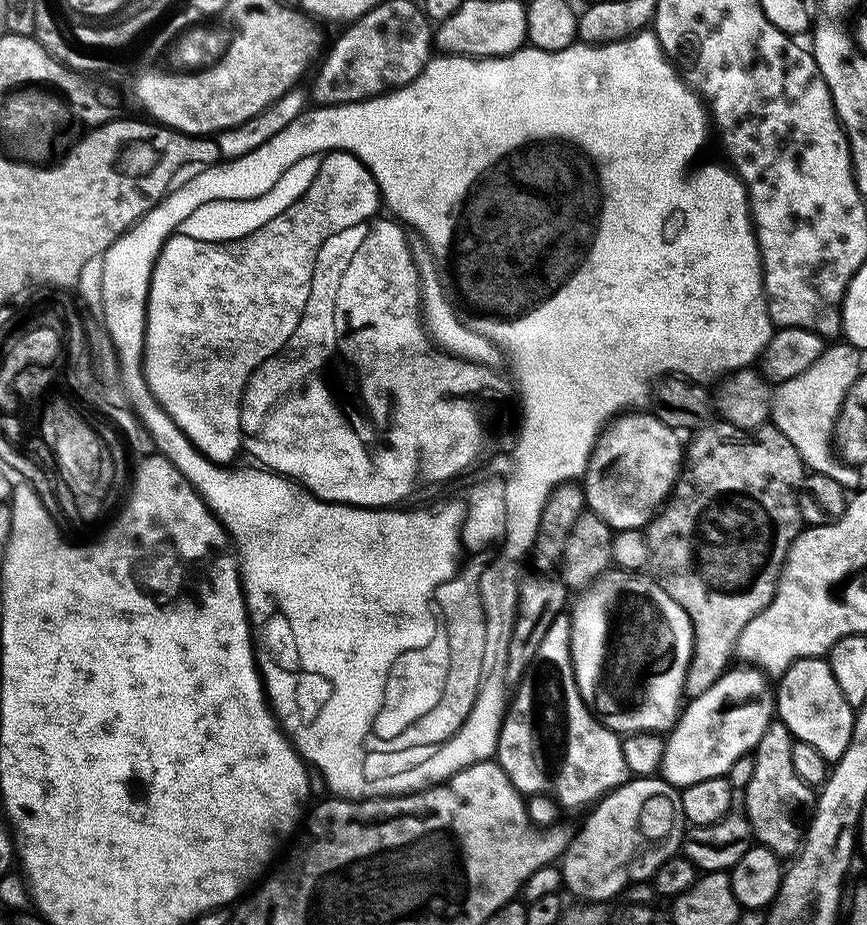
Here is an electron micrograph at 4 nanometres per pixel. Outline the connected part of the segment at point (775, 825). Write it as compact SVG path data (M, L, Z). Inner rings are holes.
M770 723L755 746L752 756L754 774L750 774L750 782L742 792L742 812L752 827L753 837L781 858L799 853L814 808L813 789L794 774L794 762L790 762L793 743L794 737L787 726Z

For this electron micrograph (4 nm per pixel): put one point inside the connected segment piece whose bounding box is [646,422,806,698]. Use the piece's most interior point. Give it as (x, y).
(718, 543)

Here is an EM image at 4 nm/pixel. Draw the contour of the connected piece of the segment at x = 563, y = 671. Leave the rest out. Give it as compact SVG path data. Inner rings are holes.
M567 615L550 622L534 662L514 692L512 709L503 713L494 748L496 744L495 759L517 792L539 796L552 784L551 795L561 809L587 809L629 779L621 737L597 719L580 696L572 671L572 622Z

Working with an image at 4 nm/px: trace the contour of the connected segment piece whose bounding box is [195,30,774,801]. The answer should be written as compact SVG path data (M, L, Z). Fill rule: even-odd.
M643 30L643 31L640 31L640 32L638 32L638 33L636 33L636 35L634 35L634 36L629 36L629 37L628 37L628 39L626 39L626 40L615 40L615 41L613 41L613 43L612 43L612 44L603 44L603 43L598 43L598 44L589 44L589 43L585 43L585 42L573 42L573 43L572 43L572 44L571 44L571 45L569 45L569 47L568 47L568 48L564 48L564 49L558 49L558 50L557 50L557 52L547 52L547 51L546 51L546 49L540 49L540 48L535 48L535 47L533 47L533 46L525 46L525 47L523 47L523 48L521 48L521 49L520 49L520 51L519 51L519 52L514 52L514 53L512 53L512 55L511 55L511 56L497 56L497 57L495 57L495 58L480 58L480 59L476 59L476 58L473 58L473 57L471 57L471 56L457 56L457 55L455 55L455 54L436 54L436 55L433 55L433 56L432 56L432 57L431 57L431 59L429 59L429 61L428 61L428 65L426 65L426 66L425 66L425 68L424 68L424 69L423 69L423 70L422 70L422 71L421 71L421 72L420 72L420 73L419 73L419 74L418 74L418 78L414 78L414 79L413 79L413 80L411 80L411 82L409 82L409 83L408 83L408 84L407 84L407 85L406 85L406 86L402 86L402 87L401 87L401 88L393 88L393 89L391 89L391 90L389 90L389 91L387 91L387 92L385 92L385 93L384 93L384 95L382 95L382 96L374 96L374 97L372 97L372 99L371 99L371 100L360 100L360 101L358 101L358 102L357 102L357 103L356 103L356 104L344 104L344 144L346 144L346 146L326 146L326 148L320 148L320 114L318 114L318 106L312 106L312 107L309 107L309 108L308 108L308 109L307 109L307 110L306 110L306 111L304 111L304 113L303 113L303 114L302 114L302 115L300 115L300 116L299 116L299 117L298 117L298 118L294 118L294 122L293 122L293 123L292 123L292 124L291 124L291 125L290 125L290 126L286 126L286 130L282 130L282 131L280 131L280 132L279 132L279 134L274 134L274 138L270 138L270 142L266 142L266 143L265 143L265 144L263 144L263 145L262 145L262 146L258 146L258 150L259 150L259 152L260 152L260 160L272 160L272 164L276 164L276 172L272 172L272 176L276 176L276 180L280 180L280 176L284 176L284 172L288 172L288 168L296 168L296 176L370 176L370 182L372 182L372 186L374 186L374 192L378 192L378 200L381 200L381 201L382 201L382 202L381 202L381 204L380 204L380 206L378 206L378 212L374 212L374 214L373 214L373 215L372 215L372 218L371 218L371 221L370 221L370 227L372 227L372 232L368 232L368 233L366 233L366 234L365 234L365 236L364 236L364 248L360 248L360 249L358 249L358 250L357 250L357 252L336 252L336 253L334 253L334 254L333 254L333 256L332 256L332 269L330 269L330 270L329 270L329 272L328 272L328 273L326 273L326 274L325 274L325 276L324 276L324 280L325 280L325 281L324 281L324 280L320 280L320 276L319 276L319 275L316 275L316 274L314 274L314 275L312 275L312 277L311 277L311 278L310 278L310 294L309 294L309 298L308 298L308 303L309 303L309 305L311 305L311 307L312 307L312 308L314 308L314 307L316 307L316 308L320 308L320 307L321 307L321 308L320 308L320 312L311 312L311 310L305 310L305 309L297 309L297 311L298 311L298 312L299 312L299 313L300 313L300 315L299 315L299 316L298 316L298 317L296 317L296 321L297 321L297 322L298 322L298 323L295 323L295 324L294 324L294 325L293 325L293 327L292 327L292 330L291 330L291 332L289 332L289 334L288 334L288 336L285 336L285 338L284 338L284 340L281 340L281 342L280 342L280 345L277 345L277 346L276 346L276 348L274 348L274 349L273 349L273 350L272 350L272 352L268 352L268 355L266 355L266 356L262 356L262 357L260 357L260 360L257 360L257 361L256 361L256 364L254 364L254 365L252 365L252 368L250 368L250 369L249 369L249 372L248 372L248 374L247 374L247 376L246 376L246 377L244 377L244 384L242 384L242 385L241 385L241 390L240 390L240 397L239 397L239 399L238 399L238 400L237 400L237 403L238 403L238 406L239 406L239 420L240 420L240 421L242 421L242 424L244 424L244 428L266 428L266 430L272 430L272 446L274 446L274 448L276 448L276 454L274 454L274 458L278 458L278 446L280 446L280 464L282 464L282 458L286 458L286 462L284 462L284 464L296 464L296 480L297 480L297 482L299 482L299 483L300 483L300 484L301 484L301 485L302 485L302 486L303 486L303 487L304 487L304 488L305 488L305 489L307 489L307 488L309 488L309 490L310 490L310 491L312 491L312 492L307 492L307 490L302 490L302 488L292 488L292 484L284 484L284 480L276 480L276 476L264 476L264 475L263 475L263 474L262 474L262 473L260 473L260 472L237 472L237 473L235 473L235 474L230 474L230 470L229 470L229 469L228 469L228 468L227 468L227 467L224 467L224 468L219 468L219 467L218 467L218 466L213 466L213 467L212 467L212 470L204 470L204 480L202 480L202 482L200 482L200 484L199 484L199 486L198 486L198 487L197 487L197 488L195 488L195 489L196 489L196 491L197 491L197 492L199 492L199 494L200 494L200 496L201 496L201 498L203 498L203 500L204 500L204 503L205 503L205 504L207 504L207 506L208 506L208 509L210 509L210 511L211 511L211 512L212 512L212 515L213 515L213 516L215 516L215 517L216 517L216 519L217 519L217 520L219 520L219 521L220 521L220 523L221 523L221 524L223 524L223 525L224 525L224 527L225 527L225 529L226 529L226 531L227 531L227 533L228 533L228 535L229 535L229 537L230 537L230 539L231 539L231 541L232 541L232 543L233 543L233 545L234 545L234 548L235 548L235 551L236 551L236 552L237 552L237 553L238 553L238 560L239 560L239 565L240 565L240 570L241 570L241 573L242 573L242 583L243 583L243 586L244 586L244 598L245 598L245 601L246 601L246 603L247 603L247 606L248 606L248 615L249 615L249 617L250 617L250 627L251 627L251 629L252 629L252 631L253 631L253 633L254 633L254 651L255 651L255 653L256 653L256 663L257 663L257 665L258 665L258 671L259 671L259 673L260 673L260 675L261 675L261 677L262 677L262 683L263 683L263 686L264 686L264 690L265 690L265 693L266 693L266 699L267 699L267 701L268 701L268 703L269 703L269 705L270 705L270 707L271 707L271 709L272 709L272 711L273 711L273 713L274 713L274 715L275 715L275 717L276 717L276 719L277 719L277 721L278 721L278 723L279 723L279 725L280 725L280 727L281 727L281 729L282 729L282 731L283 731L283 733L284 733L284 735L285 735L285 736L287 736L287 737L288 737L288 739L289 739L289 740L291 740L291 742L292 742L292 747L293 747L293 748L295 748L295 749L296 749L296 751L297 751L297 752L299 752L299 753L300 753L300 755L301 755L301 757L303 757L303 759L304 759L304 760L305 760L305 761L307 761L307 763L308 763L308 764L309 764L309 765L311 765L311 767L312 767L312 768L313 768L313 769L315 769L315 768L314 768L314 767L316 767L316 768L317 768L317 770L318 770L318 771L320 771L320 776L321 776L321 778L322 778L322 779L324 779L324 780L325 780L325 782L326 782L326 783L328 783L328 788L329 788L329 790L330 790L330 791L332 791L332 792L329 792L329 793L331 793L331 795L332 795L332 796L333 796L333 797L336 797L336 798L343 798L343 799L346 799L346 800L358 800L358 801L361 801L361 800L363 800L363 799L365 799L365 798L387 798L387 797L390 797L390 796L399 796L399 795L401 795L401 794L407 794L407 793L409 793L409 792L419 792L419 791L421 791L421 790L423 790L423 789L425 789L425 788L427 788L427 787L429 787L429 785L431 785L431 784L432 784L432 783L433 783L433 782L443 782L443 781L445 781L445 780L447 780L447 779L448 779L448 777L450 777L450 776L454 776L454 775L456 775L456 773L457 773L457 772L460 772L460 771L461 771L461 770L463 770L463 769L464 769L464 768L468 768L468 767L469 767L469 766L470 766L470 765L472 765L472 764L478 764L478 763L481 763L481 761L483 761L483 760L484 760L484 759L485 759L485 756L484 756L484 747L486 747L486 746L487 746L487 744L488 744L488 747L489 747L489 744L490 744L490 741L491 741L491 740L492 740L492 739L493 739L493 737L492 737L492 736L491 736L491 735L490 735L490 733L488 733L488 728L492 728L492 724L480 724L480 716L476 716L476 712L472 712L472 716L468 716L468 704L472 704L472 692L476 692L476 680L480 680L480 668L481 668L481 666L480 666L480 664L484 664L484 660L492 660L492 652L488 652L488 648L489 648L489 646L490 646L490 645L488 645L488 644L484 644L484 640L480 640L480 636L476 636L476 632L500 632L500 628L488 628L488 624L484 624L484 615L485 615L485 613L484 613L484 612L483 612L483 611L481 611L481 608L480 608L480 604L479 604L479 602L478 602L478 596L488 596L488 592L492 592L492 596L496 596L496 588L489 588L489 586L488 586L488 585L489 585L489 583L488 583L488 580L492 580L492 572L496 572L496 576L500 576L500 572L504 572L504 576L508 576L508 564L512 564L512 560L521 560L521 561L523 561L523 560L524 560L524 559L525 559L525 556L526 556L526 554L525 554L525 553L524 553L524 551L526 551L526 550L527 550L527 548L528 548L528 551L529 551L529 549L531 549L531 548L532 548L532 547L533 547L533 544L534 544L534 541L535 541L535 540L536 540L536 538L537 538L537 533L538 533L538 529L539 529L539 527L540 527L540 516L541 516L541 514L543 514L543 510L544 510L544 507L545 507L545 506L546 506L546 504L547 504L547 500L548 500L548 497L549 497L549 496L550 496L550 495L551 495L551 493L552 493L552 492L553 492L553 491L555 491L555 489L556 489L556 488L557 488L557 487L559 487L559 485L560 485L560 484L566 484L566 483L569 483L569 482L572 482L572 481L575 481L575 480L576 480L576 479L577 479L577 478L580 478L580 477L583 477L583 475L584 475L584 473L585 473L585 472L587 472L587 471L588 471L588 457L589 457L589 456L591 456L591 455L592 455L592 450L593 450L593 448L595 448L595 447L596 447L596 441L597 441L597 440L599 440L599 439L600 439L600 433L601 433L601 432L603 432L603 431L604 431L604 429L605 429L605 427L606 427L606 425L607 425L607 424L608 424L608 423L609 423L609 421L611 421L611 420L612 420L612 419L613 419L613 418L616 418L616 417L619 417L619 416L620 416L620 415L621 415L621 414L624 414L624 413L627 413L627 412L628 412L628 411L629 411L629 410L636 410L636 409L639 409L639 408L636 408L636 407L638 407L638 406L639 406L639 404L644 404L644 403L646 403L646 402L647 402L647 400L650 400L650 385L651 385L651 384L652 384L652 383L653 383L653 381L655 381L655 380L656 380L656 379L657 379L657 378L664 378L664 377L667 377L667 376L668 376L668 375L669 375L669 374L675 374L675 375L676 375L676 376L677 376L677 377L680 377L680 378L687 378L687 379L689 379L689 380L691 380L691 381L693 381L693 382L709 382L709 381L708 381L708 380L712 380L712 379L714 379L714 378L715 378L715 376L722 376L722 377L721 377L721 378L724 378L724 377L727 377L727 376L728 376L728 375L729 375L729 374L731 374L731 373L733 373L733 372L735 372L735 371L736 371L736 370L737 370L737 369L747 369L747 368L748 368L748 367L749 367L749 365L751 365L751 364L752 364L752 363L753 363L753 362L756 362L756 361L759 361L759 359L760 359L760 357L761 357L761 355L762 355L762 353L763 353L763 350L764 350L764 348L765 348L765 346L766 346L766 345L768 345L768 343L769 343L769 342L770 342L770 338L771 338L771 337L772 337L772 333L773 333L773 331L774 331L774 325L773 325L773 322L772 322L772 315L771 315L771 314L769 314L769 313L768 313L768 301L769 301L769 299L768 299L768 297L767 297L767 295L766 295L766 293L765 293L765 291L764 291L764 269L763 269L763 267L762 267L762 261L761 261L761 259L760 259L760 245L759 245L759 244L757 244L757 242L756 242L756 234L755 234L755 231L754 231L754 225L753 225L753 223L752 223L752 217L751 217L751 215L750 215L750 201L749 201L749 198L748 198L748 190L747 190L747 188L745 188L745 186L744 186L744 183L742 183L742 181L740 181L740 177L739 177L739 176L737 176L737 175L736 175L736 173L735 173L735 171L733 171L733 169L732 169L732 168L731 168L731 167L728 167L728 166L725 166L725 168L723 168L723 166L722 166L722 165L720 165L720 164L692 164L692 163L694 163L694 162L695 162L695 160L696 160L696 159L698 159L698 158L699 158L699 156L700 156L700 151L702 151L702 150L703 150L703 148L704 148L704 143L706 143L706 142L707 142L707 144L708 144L708 143L709 143L709 140L710 140L710 116L709 116L709 113L708 113L708 112L707 112L707 111L706 111L706 104L705 104L705 101L704 101L704 100L703 100L703 99L701 99L701 97L700 97L700 96L699 96L699 95L697 95L697 93L696 93L696 92L695 92L695 91L693 91L693 89L692 89L692 88L690 88L690 87L688 87L688 85L686 85L686 84L685 84L685 83L684 83L684 81L683 81L683 80L682 80L682 79L681 79L681 73L680 73L680 72L679 72L679 71L677 71L677 69L676 69L676 68L675 68L675 67L674 67L674 64L673 64L673 61L672 61L672 60L671 60L671 59L669 59L669 57L668 57L668 56L667 56L667 55L666 55L666 53L665 53L665 51L664 51L664 49L662 49L662 48L661 48L661 46L660 46L660 42L659 42L659 39L658 39L658 37L657 37L657 36L656 36L656 34L655 34L655 32L654 32L654 31L652 31L652 30ZM356 104L357 104L357 106L359 106L359 107L360 107L360 150L358 150L358 148L356 148L356 146L354 146L354 144L356 144ZM408 232L421 232L421 234L422 234L422 235L424 235L424 236L428 236L428 240L429 240L429 242L430 242L430 243L432 243L432 256L433 256L433 260L432 260L432 268L433 268L433 270L434 270L434 271L436 271L436 272L437 272L437 274L438 274L438 275L440 275L440 276L444 276L444 277L442 277L442 278L441 278L441 280L428 280L428 281L426 281L426 282L425 282L425 284L424 284L424 288L425 288L425 290L426 290L426 291L428 291L428 292L429 292L429 294L430 294L430 295L432 295L432 296L448 296L448 300L449 300L449 302L450 302L450 303L452 303L452 304L456 304L456 320L455 320L455 318L454 318L454 317L452 317L452 316L451 316L451 314L450 314L450 313L448 313L448 312L444 312L444 313L442 313L442 314L441 314L441 316L436 316L436 317L434 317L434 318L433 318L433 320L432 320L432 321L430 321L430 322L429 322L429 324L428 324L428 328L427 328L427 326L426 326L426 325L424 325L424 320L423 320L423 318L422 318L422 317L420 317L420 316L419 316L419 314L418 314L418 313L416 313L416 307L418 307L418 306L419 306L419 304L420 304L420 276L419 276L419 274L418 274L418 273L416 273L416 264L415 264L415 262L414 262L414 261L412 261L412 252L411 252L411 250L410 250L410 249L408 249ZM343 304L352 304L352 308L348 308L348 309L346 309L346 310L345 310L345 312L344 312L344 308L343 308Z

